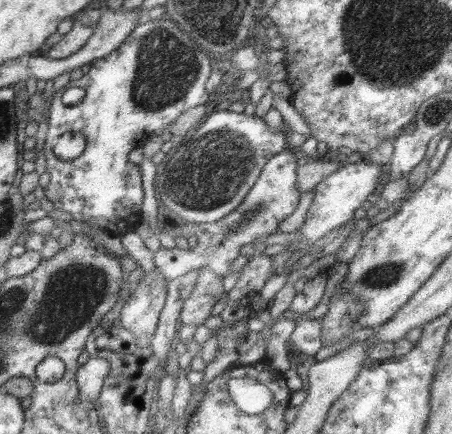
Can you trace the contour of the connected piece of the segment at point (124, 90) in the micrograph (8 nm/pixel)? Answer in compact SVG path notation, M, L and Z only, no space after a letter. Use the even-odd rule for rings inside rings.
M163 16L163 17L160 17L160 18L158 18L158 19L153 19L153 20L149 20L149 19L147 19L147 20L146 20L146 21L145 21L145 23L139 23L139 24L137 24L137 25L136 25L136 26L135 26L135 27L134 27L134 28L133 28L133 29L132 29L132 30L131 30L131 33L130 33L130 34L129 34L129 35L127 35L127 38L125 38L125 39L124 39L124 40L123 40L123 43L121 43L121 45L120 45L120 46L119 46L119 47L117 47L117 49L114 49L114 50L113 50L113 51L111 51L111 53L109 53L109 55L105 55L105 57L101 57L101 59L96 59L96 60L93 60L93 61L92 61L92 62L90 62L90 63L89 63L89 65L90 65L90 68L89 68L89 70L88 70L88 71L87 71L87 73L85 73L85 74L83 74L83 75L82 75L82 76L81 76L81 77L80 77L80 78L78 78L78 79L76 79L76 80L69 80L69 82L67 82L67 85L66 85L66 87L61 87L61 88L59 88L59 89L58 89L58 90L56 90L56 92L55 92L55 93L54 93L54 94L53 94L53 97L51 97L51 103L49 103L49 109L47 109L47 124L49 124L49 127L47 127L47 133L46 133L46 139L45 139L45 140L44 140L44 146L43 146L43 147L42 147L42 148L41 148L41 150L42 150L42 152L43 152L43 154L44 154L44 155L45 155L45 160L46 160L46 173L47 173L47 174L49 174L49 184L48 184L48 185L47 185L47 187L45 187L45 191L44 191L44 193L45 193L45 198L47 198L47 199L48 199L48 200L49 200L49 202L51 202L51 203L52 203L52 204L53 204L53 208L54 208L54 209L56 209L56 210L61 210L61 211L63 211L63 212L65 212L65 213L68 213L68 214L69 214L69 215L70 215L70 216L71 216L71 218L72 218L72 219L75 219L75 220L78 220L78 221L81 221L81 222L86 222L86 223L87 223L87 224L91 224L91 225L92 225L92 226L97 226L97 227L99 227L99 228L101 228L101 229L103 229L103 230L104 230L104 231L106 231L106 232L107 232L107 233L109 233L109 234L111 234L111 235L112 235L112 236L114 236L114 237L117 237L117 238L121 238L121 237L122 237L122 236L125 236L125 235L126 235L126 234L129 234L129 233L134 233L134 232L135 232L135 229L136 229L136 228L137 228L137 225L140 225L140 224L141 224L141 223L142 223L142 217L141 217L141 215L142 215L142 213L141 213L141 204L142 204L142 199L143 199L143 189L142 189L142 185L141 185L141 181L140 181L140 177L141 177L141 175L140 175L140 167L139 167L139 166L137 166L137 167L135 167L135 166L136 166L136 165L133 165L133 164L131 164L131 163L129 163L129 161L128 161L128 158L127 158L127 154L128 154L128 153L129 153L129 152L130 152L130 151L131 151L131 150L132 150L132 149L134 149L134 148L137 148L137 147L139 147L139 146L140 146L140 145L141 145L141 143L142 143L142 142L143 142L143 141L144 141L144 140L145 140L145 139L146 139L146 138L147 138L147 136L148 136L148 135L151 135L151 133L152 133L152 131L157 131L157 129L161 129L161 128L162 128L162 129L164 129L164 128L165 128L165 127L166 127L166 129L167 129L167 127L168 127L168 125L169 125L169 124L171 124L171 123L173 123L173 120L175 120L175 118L177 118L177 117L179 117L179 115L181 115L181 114L182 114L182 113L183 113L183 111L185 111L185 110L186 110L186 109L189 109L189 108L192 108L192 107L195 107L195 106L198 106L198 105L201 105L201 104L204 104L204 105L205 105L205 103L206 103L206 102L207 102L207 101L208 101L208 100L210 100L210 99L212 99L212 98L213 98L213 96L212 96L212 95L210 95L210 94L209 94L209 93L208 93L208 91L207 91L207 90L205 90L205 82L206 82L206 81L207 81L207 78L208 78L208 77L209 77L209 74L210 74L210 69L211 69L211 61L210 61L210 59L211 59L211 57L212 57L212 56L211 56L211 55L209 55L209 54L208 54L208 53L206 53L206 52L204 52L204 51L201 51L201 49L199 49L199 48L198 48L198 45L197 45L197 44L196 44L196 43L195 43L195 42L194 42L194 41L193 41L193 40L192 40L192 39L191 39L191 38L190 38L190 37L189 37L189 36L188 36L188 35L187 35L187 34L186 34L186 33L185 33L185 32L184 32L184 31L181 31L181 29L179 29L179 27L177 27L177 25L175 25L175 23L173 23L173 21L171 21L171 20L169 20L169 19L168 19L168 18L167 18L167 17L166 17L166 16ZM68 87L82 87L82 88L83 88L83 89L84 89L84 91L85 91L85 95L84 95L84 97L83 97L83 99L82 99L82 101L81 101L81 102L79 102L79 104L76 104L76 105L70 105L70 106L68 106L68 105L65 105L65 106L64 106L64 105L63 105L63 103L62 103L62 102L61 102L61 95L62 95L62 93L63 93L63 91L64 91L64 89L65 89L65 88L68 88ZM62 133L80 133L80 135L81 135L81 136L82 136L82 137L83 137L83 140L84 140L84 141L85 141L85 146L84 146L84 149L83 149L83 150L82 150L82 151L81 151L81 154L80 154L80 155L79 155L79 156L78 156L78 157L77 157L77 158L76 158L76 159L73 159L73 160L59 160L59 159L58 159L58 158L57 158L57 157L56 157L56 156L55 156L55 155L54 155L54 154L53 154L53 151L52 151L52 150L53 150L53 147L54 147L54 146L55 146L55 145L56 145L56 144L57 144L57 141L58 141L58 138L59 138L59 137L60 137L60 136L61 136L61 135L62 135Z

